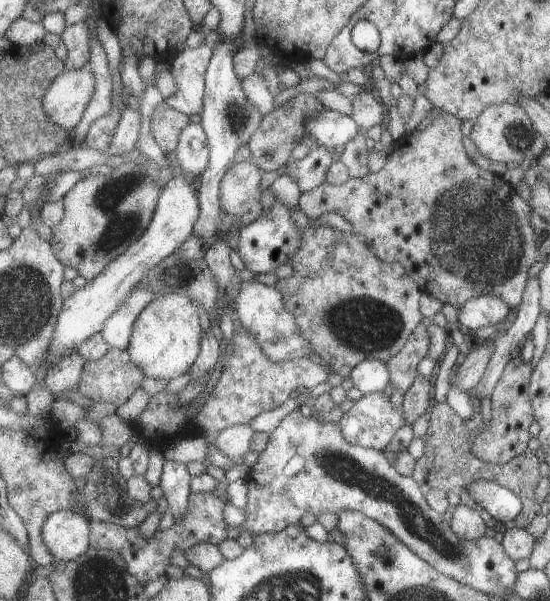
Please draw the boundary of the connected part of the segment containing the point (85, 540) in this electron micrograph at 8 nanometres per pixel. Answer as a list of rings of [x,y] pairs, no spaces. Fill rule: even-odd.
[[[55,511],[43,527],[43,536],[56,562],[75,561],[92,547],[92,523],[77,511]]]

